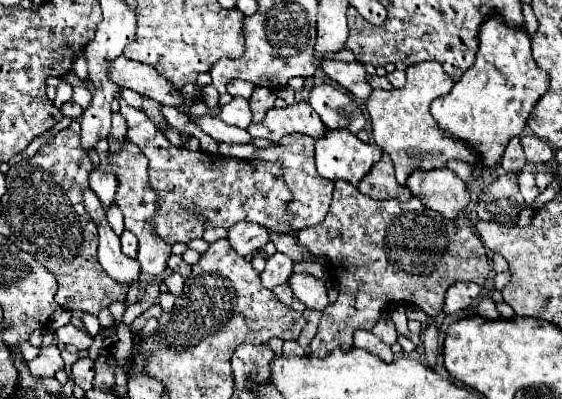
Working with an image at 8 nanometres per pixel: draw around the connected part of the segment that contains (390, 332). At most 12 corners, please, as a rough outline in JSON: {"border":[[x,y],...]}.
{"border":[[388,314],[378,320],[374,334],[392,346],[398,338]]}

